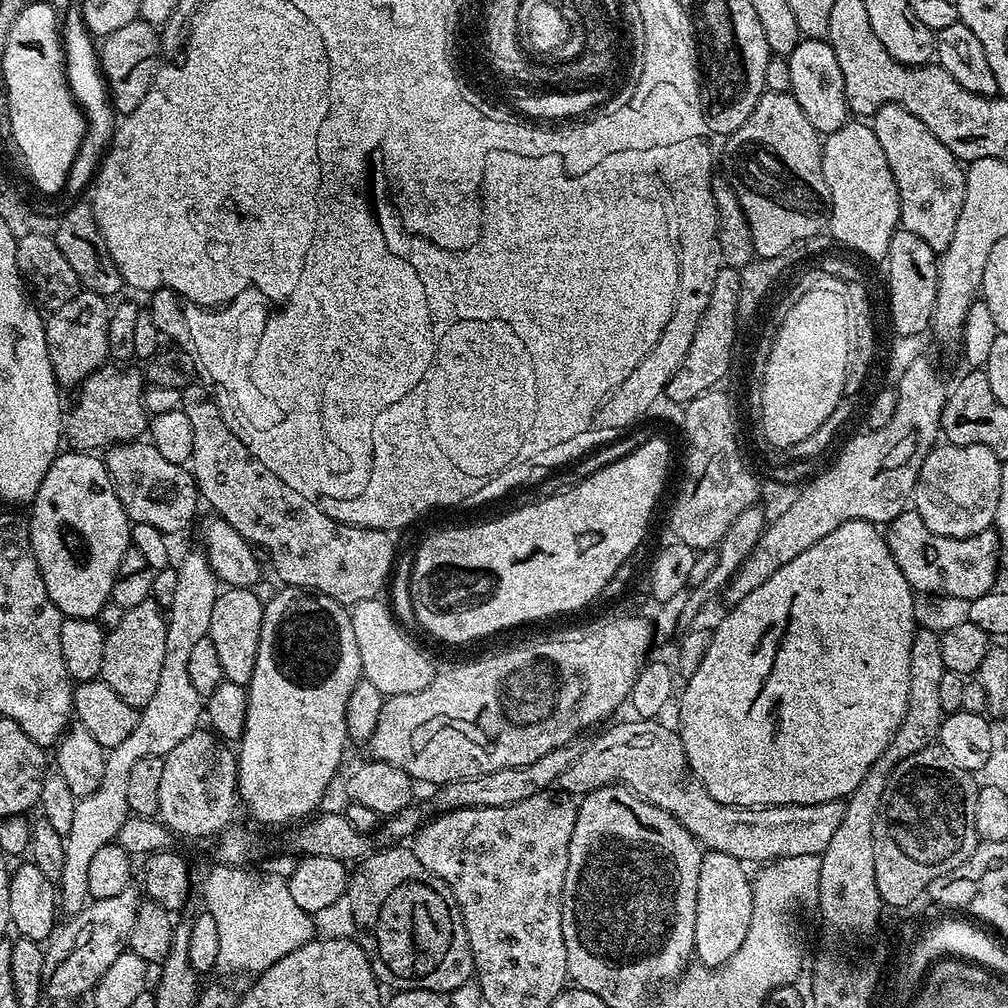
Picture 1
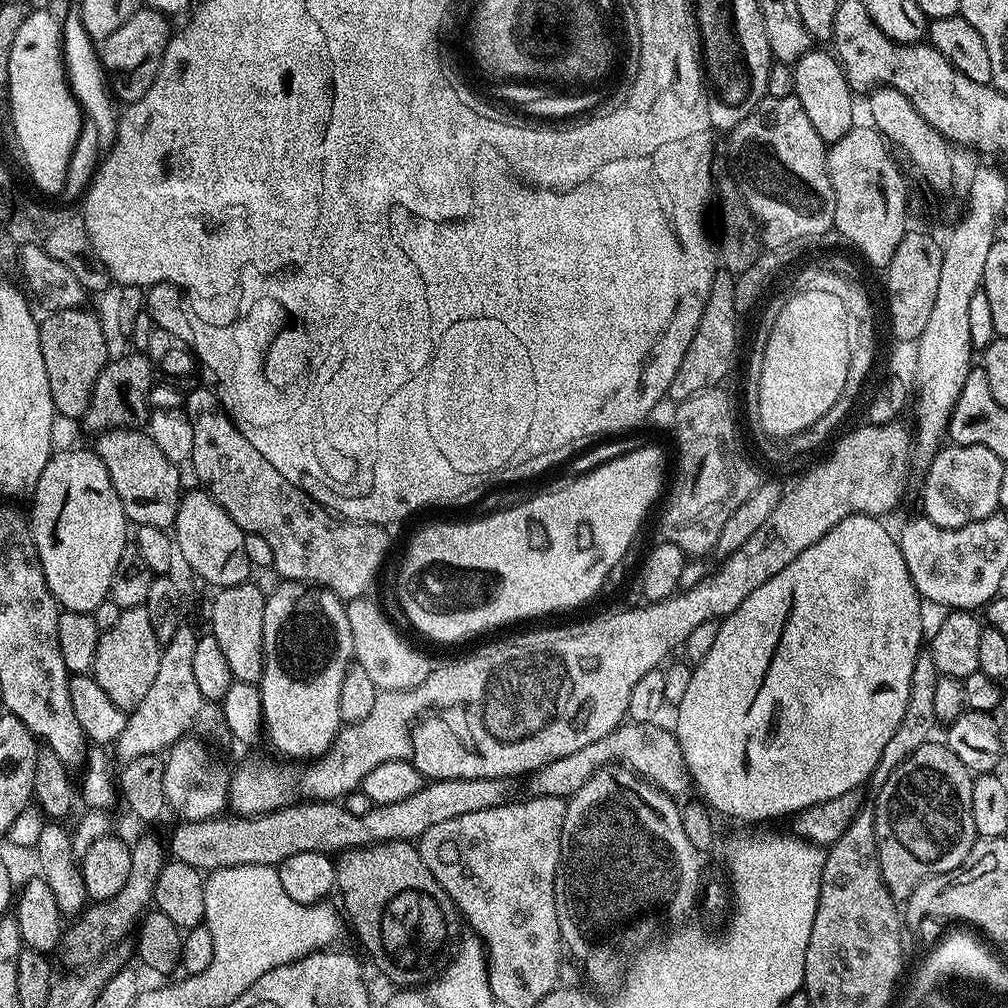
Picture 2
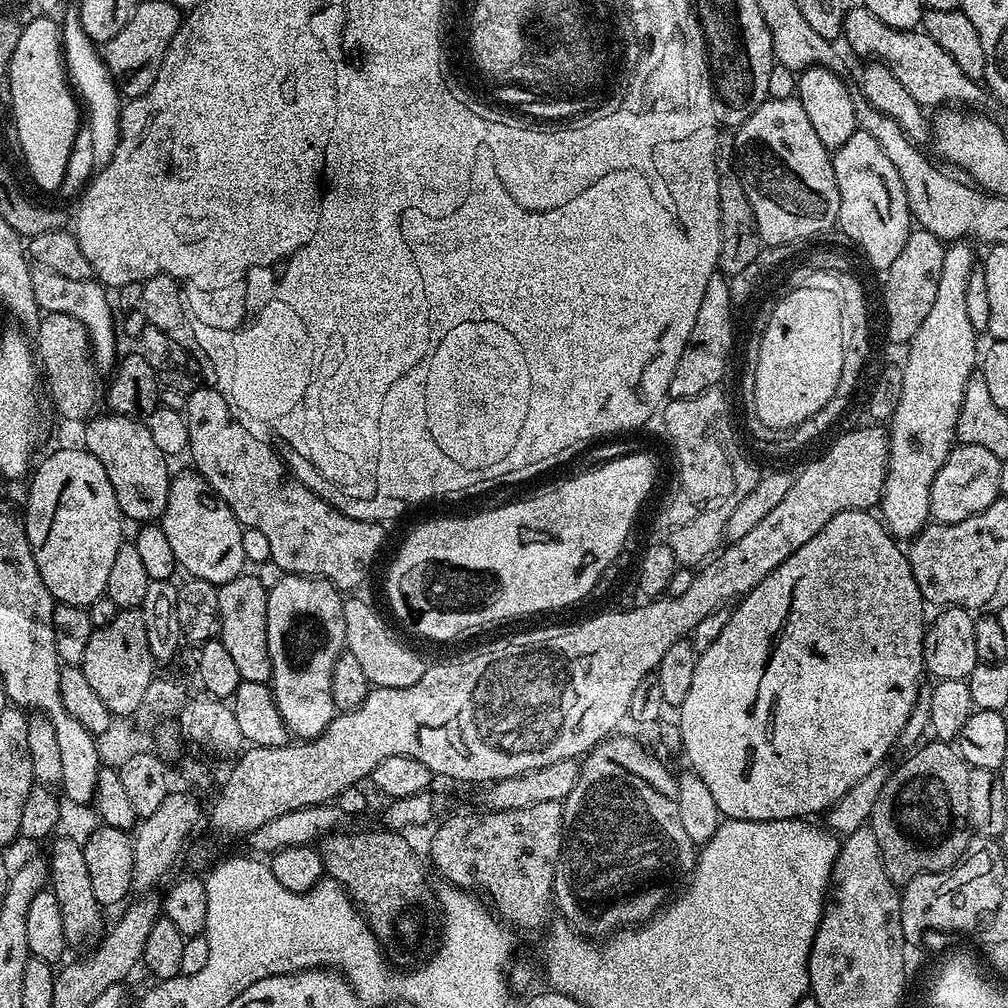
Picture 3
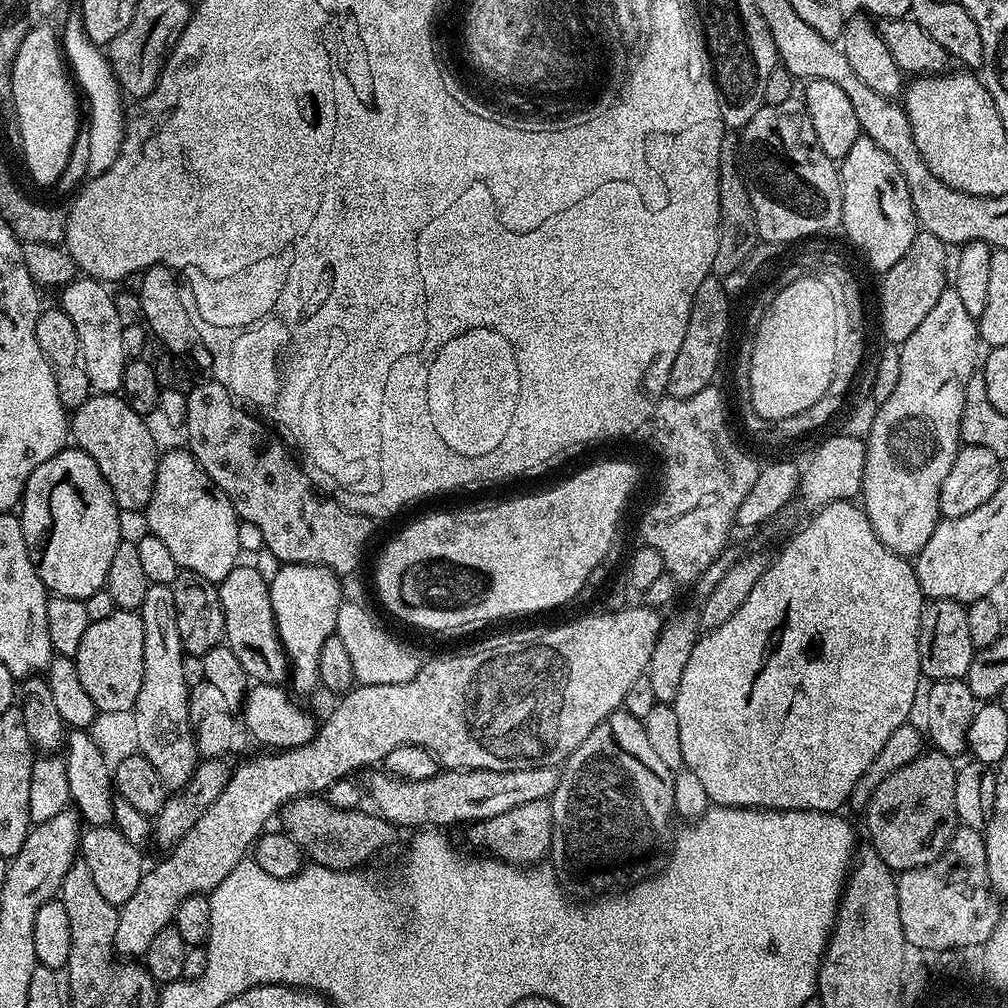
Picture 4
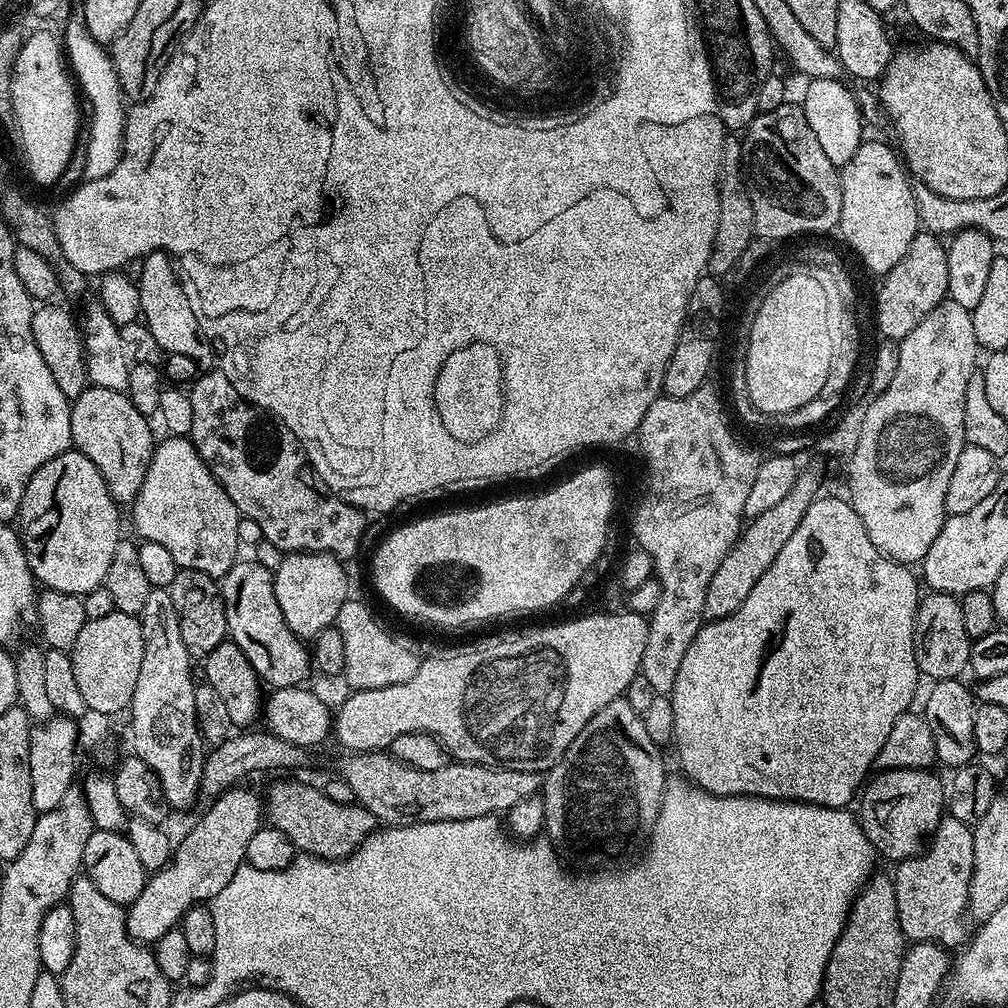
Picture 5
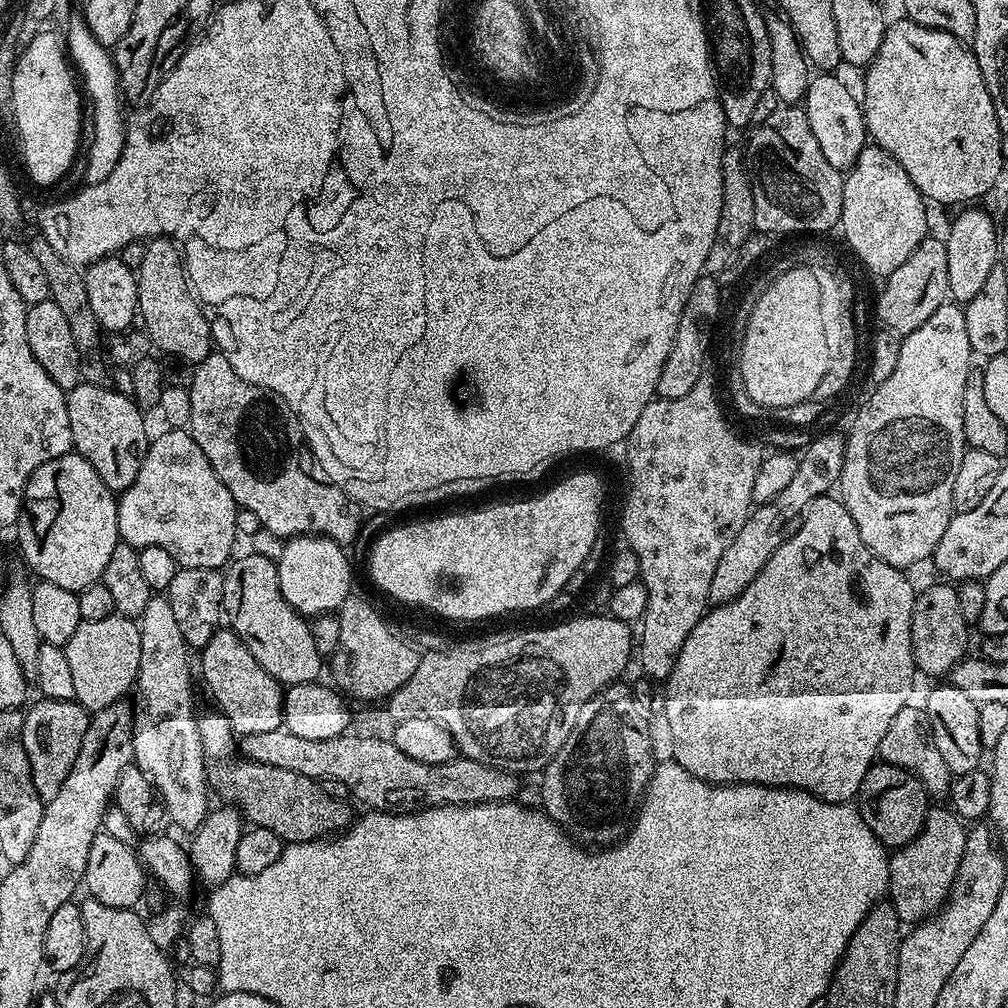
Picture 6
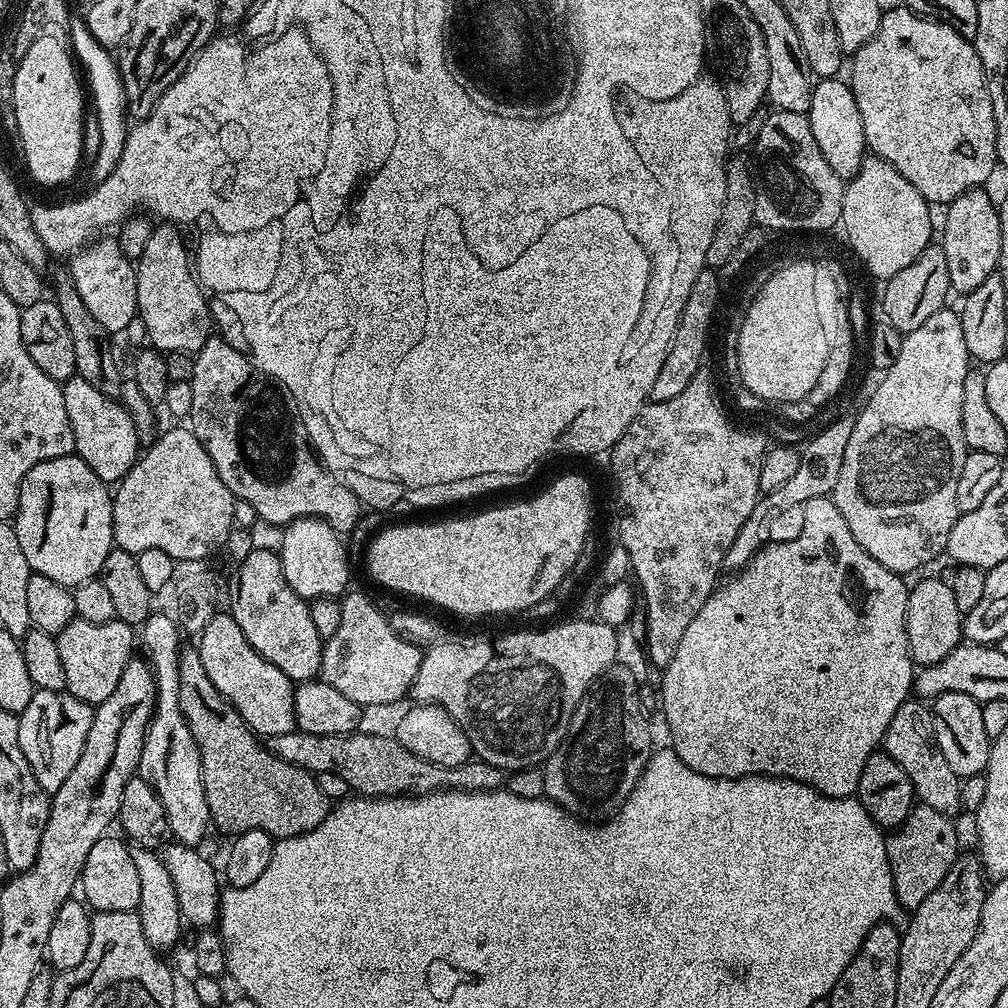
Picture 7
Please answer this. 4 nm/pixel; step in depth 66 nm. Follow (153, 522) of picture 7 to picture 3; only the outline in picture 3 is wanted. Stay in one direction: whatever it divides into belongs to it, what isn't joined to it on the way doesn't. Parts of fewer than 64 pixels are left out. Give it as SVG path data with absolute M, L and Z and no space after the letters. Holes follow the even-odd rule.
M195 470L175 473L172 476L172 485L166 498L166 510L158 521L160 529L166 534L170 547L174 549L174 558L181 569L184 568L189 577L219 586L230 582L234 577L241 575L244 568L244 535L245 529L240 519L226 506L226 502L202 479Z

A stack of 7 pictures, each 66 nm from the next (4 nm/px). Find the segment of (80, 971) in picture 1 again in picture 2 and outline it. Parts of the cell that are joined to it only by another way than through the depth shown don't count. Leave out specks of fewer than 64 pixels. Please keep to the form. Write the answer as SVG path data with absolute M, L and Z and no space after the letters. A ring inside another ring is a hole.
M140 836L131 845L130 874L126 878L126 886L114 894L114 898L101 900L85 907L79 916L75 917L65 927L60 938L58 957L65 964L65 969L79 970L96 963L108 955L113 948L121 943L124 935L131 933L137 927L138 921L146 910L153 907L152 895L154 882L158 882L158 874L162 874L162 866L166 863L166 848L152 836Z

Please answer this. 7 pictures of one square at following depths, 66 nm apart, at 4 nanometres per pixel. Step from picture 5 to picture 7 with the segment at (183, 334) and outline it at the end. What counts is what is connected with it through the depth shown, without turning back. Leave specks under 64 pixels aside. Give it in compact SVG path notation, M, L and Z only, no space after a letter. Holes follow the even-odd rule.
M160 222L153 227L146 241L146 250L142 250L142 258L134 264L136 310L145 323L147 343L157 352L195 354L202 350L208 337L213 335L214 328L212 316L208 313L209 297L196 279L189 245L188 248L184 245L179 231L179 227L168 222Z

